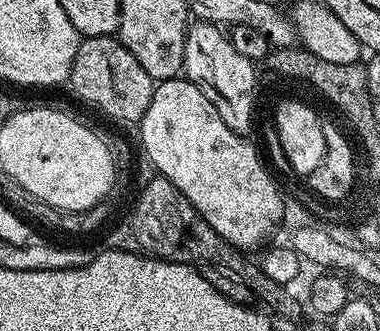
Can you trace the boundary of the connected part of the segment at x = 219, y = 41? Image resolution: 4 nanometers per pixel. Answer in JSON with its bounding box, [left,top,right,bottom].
[182,22,258,134]

